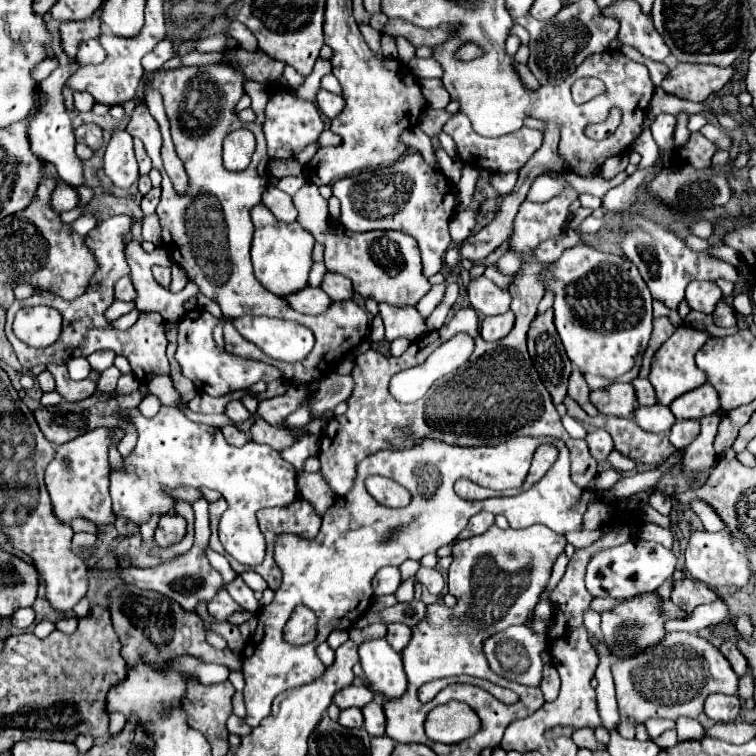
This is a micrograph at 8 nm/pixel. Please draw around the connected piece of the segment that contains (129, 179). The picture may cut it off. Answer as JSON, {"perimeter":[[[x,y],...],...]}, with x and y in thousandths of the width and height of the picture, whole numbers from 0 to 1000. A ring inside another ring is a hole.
{"perimeter":[[[148,172],[138,204],[138,225],[146,238],[169,251],[183,238],[183,217],[175,198],[175,180],[167,172]]]}

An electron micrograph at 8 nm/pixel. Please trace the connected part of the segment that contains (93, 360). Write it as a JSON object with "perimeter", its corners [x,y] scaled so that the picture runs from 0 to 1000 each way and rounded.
{"perimeter":[[[127,463],[124,468],[116,471],[116,479],[119,479],[122,489],[127,489],[127,492],[138,492],[140,487],[148,484],[151,471],[153,471],[153,468],[151,468],[148,463]]]}

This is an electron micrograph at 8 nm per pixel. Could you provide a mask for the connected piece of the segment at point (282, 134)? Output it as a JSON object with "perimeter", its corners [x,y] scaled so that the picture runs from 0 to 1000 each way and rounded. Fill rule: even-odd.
{"perimeter":[[[365,114],[357,116],[357,132],[352,138],[352,161],[349,161],[349,177],[357,209],[389,209],[405,190],[415,188],[423,180],[426,169],[429,164],[423,148],[418,146],[418,138],[392,132],[378,119],[368,119]]]}

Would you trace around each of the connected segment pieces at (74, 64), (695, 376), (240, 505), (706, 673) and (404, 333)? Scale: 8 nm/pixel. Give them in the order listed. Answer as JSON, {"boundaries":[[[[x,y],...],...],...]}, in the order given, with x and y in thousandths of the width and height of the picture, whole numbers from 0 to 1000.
{"boundaries":[[[[95,79],[85,87],[77,87],[56,111],[53,111],[53,119],[58,119],[63,124],[63,138],[40,159],[40,169],[37,169],[37,180],[40,180],[40,193],[42,193],[42,201],[61,212],[61,214],[69,214],[77,225],[77,233],[85,235],[87,241],[93,241],[95,246],[106,246],[108,243],[108,214],[106,209],[98,204],[98,177],[95,177],[95,161],[93,161],[93,153],[87,151],[85,146],[85,138],[82,138],[82,114],[85,108],[106,90],[106,82],[103,79]]],[[[899,434],[894,437],[873,460],[870,466],[865,468],[865,476],[862,476],[862,492],[857,497],[860,508],[865,511],[868,516],[868,526],[873,534],[884,537],[889,529],[894,529],[897,524],[902,524],[905,519],[913,519],[918,516],[921,511],[929,511],[934,505],[934,497],[929,489],[921,487],[918,481],[918,468],[923,466],[923,460],[931,455],[931,450],[937,447],[934,439],[926,439],[926,437],[918,437],[918,434]]],[[[214,537],[204,553],[190,553],[183,540],[159,545],[159,553],[180,561],[183,587],[164,608],[164,627],[148,624],[146,630],[151,680],[188,693],[201,677],[228,677],[230,664],[214,643],[272,643],[288,648],[302,664],[302,675],[294,680],[288,696],[288,712],[296,728],[317,746],[344,746],[352,720],[339,690],[339,677],[349,669],[381,669],[392,661],[389,616],[352,587],[325,585],[320,593],[304,590],[291,566],[257,561],[225,537]]],[[[886,836],[884,844],[862,860],[854,860],[833,873],[812,876],[810,894],[820,937],[817,968],[828,978],[839,978],[841,972],[840,960],[833,955],[833,947],[841,950],[839,937],[860,937],[857,929],[876,929],[876,947],[892,947],[892,952],[897,947],[921,950],[929,942],[937,918],[976,915],[976,894],[958,865],[952,865],[937,847],[910,836]]],[[[505,399],[503,418],[511,431],[508,452],[519,452],[524,447],[540,447],[542,452],[548,452],[550,447],[558,447],[561,442],[566,442],[563,423],[548,405],[521,407],[521,405],[513,405]]]]}

